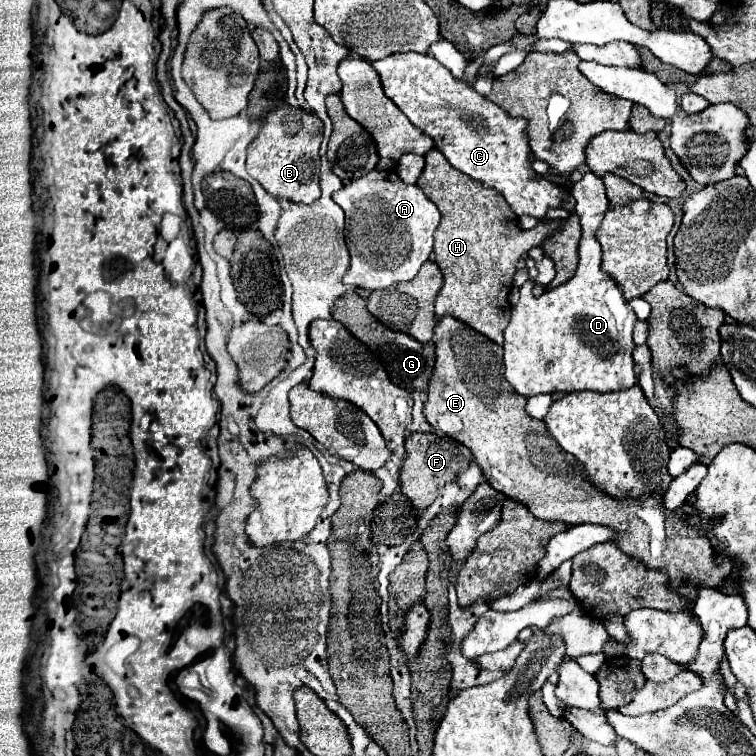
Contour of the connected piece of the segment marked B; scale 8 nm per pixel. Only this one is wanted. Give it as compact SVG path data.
M284 105L276 111L270 111L260 125L262 125L262 129L260 129L258 137L248 147L248 159L246 159L248 173L276 199L288 199L288 201L306 203L306 205L314 203L320 197L320 185L318 185L320 155L318 155L318 149L320 149L322 131L324 131L322 121L314 113Z

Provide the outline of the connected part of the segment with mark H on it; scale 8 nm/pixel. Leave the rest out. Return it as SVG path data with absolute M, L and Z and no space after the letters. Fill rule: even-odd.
M430 149L424 157L426 157L426 167L422 175L418 177L418 187L434 201L434 205L442 213L442 221L434 235L434 261L444 273L444 287L436 297L436 317L442 319L450 315L470 325L484 337L492 339L496 345L502 345L502 333L508 325L508 315L512 309L508 295L512 289L512 277L518 269L518 261L524 259L532 247L540 247L544 239L556 235L556 231L560 231L566 221L564 219L544 219L544 221L538 221L536 227L522 231L516 225L516 215L504 203L500 193L486 189L482 183L474 179L468 179L468 175L454 169L438 149Z

